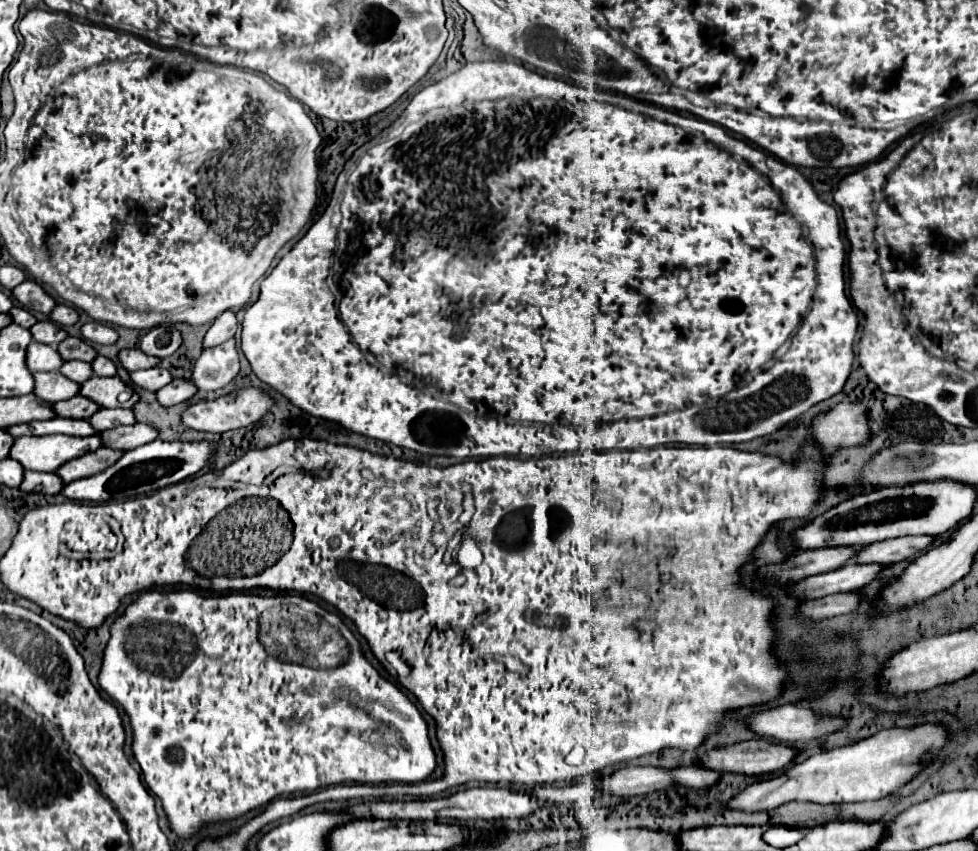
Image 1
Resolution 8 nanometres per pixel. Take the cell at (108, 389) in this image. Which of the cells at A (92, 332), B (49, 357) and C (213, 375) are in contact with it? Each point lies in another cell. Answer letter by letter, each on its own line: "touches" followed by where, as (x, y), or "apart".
A: apart
B: apart
C: apart

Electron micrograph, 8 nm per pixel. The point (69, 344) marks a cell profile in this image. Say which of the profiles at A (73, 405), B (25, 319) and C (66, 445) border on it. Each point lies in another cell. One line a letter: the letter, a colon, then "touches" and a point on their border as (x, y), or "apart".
A: apart
B: apart
C: apart

